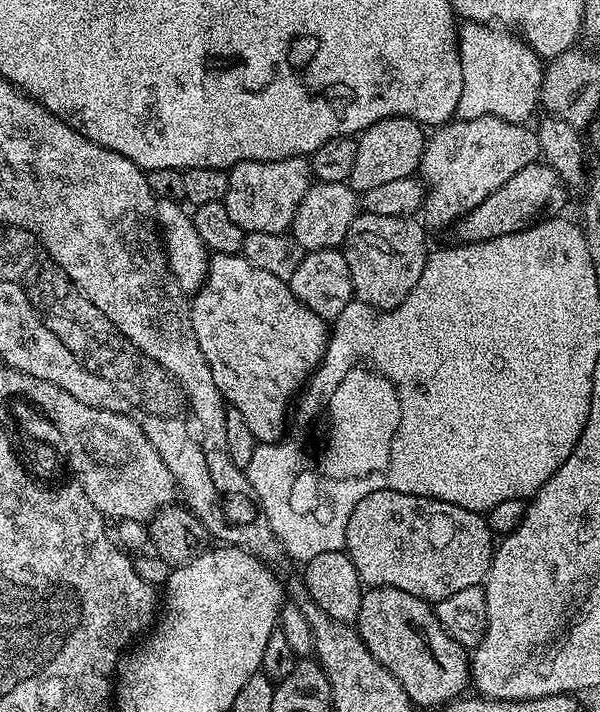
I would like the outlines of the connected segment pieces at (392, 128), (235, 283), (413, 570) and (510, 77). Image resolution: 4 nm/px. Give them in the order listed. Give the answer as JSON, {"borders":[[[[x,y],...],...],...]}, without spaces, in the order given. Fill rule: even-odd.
{"borders":[[[[391,116],[374,122],[374,126],[359,133],[356,140],[358,155],[347,183],[359,194],[366,190],[374,190],[374,186],[382,186],[386,182],[395,182],[398,178],[416,176],[425,143],[425,129],[417,120],[405,116]]],[[[243,254],[213,255],[208,261],[204,284],[191,297],[190,307],[194,338],[198,338],[198,346],[202,346],[202,354],[210,366],[210,374],[214,374],[214,386],[218,386],[220,395],[231,408],[242,414],[257,442],[281,439],[286,432],[284,419],[288,412],[290,416],[290,405],[298,389],[316,371],[316,365],[324,356],[329,325],[290,291],[286,280],[266,274],[266,270],[258,270],[258,266],[250,266]]],[[[374,490],[374,494],[366,494],[366,498],[350,510],[343,551],[348,553],[350,562],[354,562],[361,585],[406,590],[406,594],[435,602],[450,598],[450,594],[458,594],[458,590],[466,590],[475,584],[483,585],[492,565],[494,533],[488,528],[487,519],[479,512],[471,512],[429,496],[402,494],[398,490]]],[[[464,22],[459,25],[460,61],[462,62],[462,98],[458,98],[456,116],[462,120],[493,116],[506,122],[524,124],[538,108],[540,87],[544,81],[542,58],[519,35],[496,26]]]]}

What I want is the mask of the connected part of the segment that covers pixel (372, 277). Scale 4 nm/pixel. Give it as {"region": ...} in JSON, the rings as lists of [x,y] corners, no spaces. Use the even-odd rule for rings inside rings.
{"region":[[[361,211],[354,222],[350,222],[342,251],[346,266],[350,266],[355,299],[380,312],[389,312],[406,302],[406,294],[410,294],[418,278],[422,278],[422,266],[426,266],[430,255],[428,240],[424,237],[425,225],[418,221],[416,218]]]}

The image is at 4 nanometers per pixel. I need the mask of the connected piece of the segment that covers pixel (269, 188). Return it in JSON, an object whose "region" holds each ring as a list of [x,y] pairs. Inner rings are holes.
{"region":[[[291,156],[285,160],[247,160],[234,165],[228,172],[223,201],[230,219],[244,233],[287,233],[306,190],[313,183],[311,163],[303,156]]]}

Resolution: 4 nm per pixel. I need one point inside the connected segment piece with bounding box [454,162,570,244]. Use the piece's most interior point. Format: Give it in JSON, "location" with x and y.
{"location":[536,194]}

